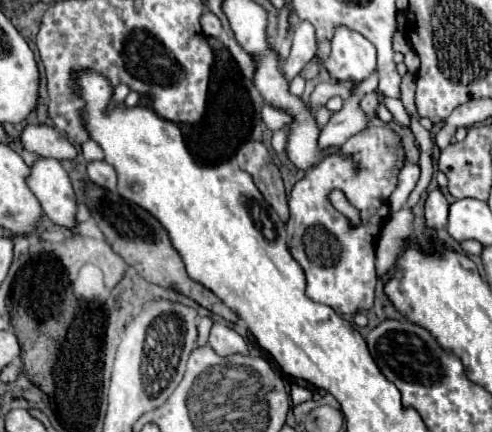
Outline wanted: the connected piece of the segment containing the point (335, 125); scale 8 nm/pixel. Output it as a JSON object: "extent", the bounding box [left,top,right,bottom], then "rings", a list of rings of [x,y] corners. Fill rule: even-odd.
{"extent":[318,72,378,148],"rings":[[[374,72],[370,78],[366,78],[364,82],[358,84],[358,88],[352,92],[352,96],[344,102],[342,110],[336,112],[330,122],[322,128],[320,138],[318,138],[318,146],[320,148],[328,148],[328,146],[342,146],[348,138],[352,138],[354,134],[362,132],[364,128],[368,128],[368,118],[366,114],[360,110],[360,100],[372,92],[378,86],[378,74]]]}

